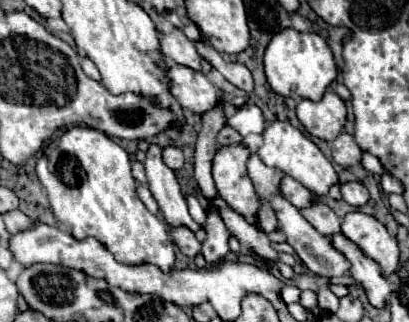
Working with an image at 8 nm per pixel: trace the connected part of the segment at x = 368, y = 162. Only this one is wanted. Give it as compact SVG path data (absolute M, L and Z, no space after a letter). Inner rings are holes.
M363 153L363 157L361 157L361 165L363 165L367 171L375 173L375 175L383 175L383 173L385 173L385 171L383 171L383 165L381 165L379 159L375 159L373 155Z

